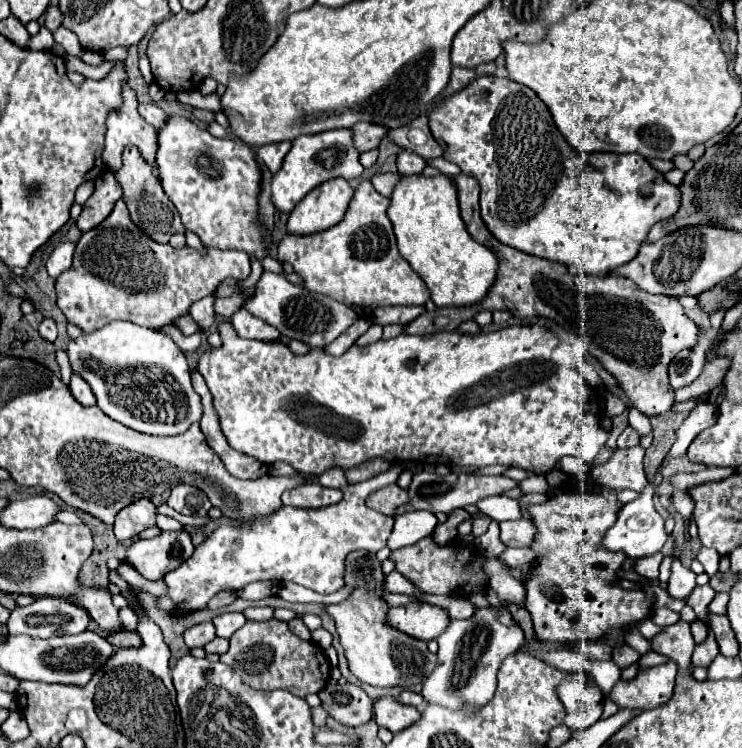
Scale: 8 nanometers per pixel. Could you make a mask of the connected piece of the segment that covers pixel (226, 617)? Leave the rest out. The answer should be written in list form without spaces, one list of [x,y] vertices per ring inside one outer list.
[[[225,612],[225,614],[217,614],[213,618],[217,636],[223,636],[223,638],[231,638],[231,634],[237,632],[245,622],[247,622],[247,618],[241,612]]]

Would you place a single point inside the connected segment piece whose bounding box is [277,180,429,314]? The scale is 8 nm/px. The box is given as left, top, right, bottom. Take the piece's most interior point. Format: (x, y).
(356, 262)

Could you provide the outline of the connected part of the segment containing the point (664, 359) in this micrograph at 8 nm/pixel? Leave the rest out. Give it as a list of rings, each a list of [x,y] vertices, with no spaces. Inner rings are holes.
[[[459,174],[459,176],[451,176],[453,184],[457,188],[457,196],[459,196],[459,208],[461,208],[461,218],[469,230],[469,234],[483,246],[491,246],[491,252],[497,256],[499,260],[499,272],[497,272],[497,280],[493,284],[493,290],[489,290],[489,296],[485,298],[485,302],[481,302],[481,306],[471,306],[471,308],[437,308],[435,312],[425,312],[419,318],[415,318],[411,324],[405,326],[407,334],[435,334],[437,326],[435,326],[435,318],[437,316],[447,316],[449,324],[447,330],[457,330],[461,322],[471,320],[479,310],[511,310],[511,314],[515,314],[517,318],[549,318],[555,320],[561,328],[567,328],[575,334],[579,334],[583,338],[583,342],[587,344],[587,350],[599,360],[599,364],[613,376],[617,378],[621,390],[627,394],[627,398],[633,402],[633,406],[643,412],[645,416],[655,416],[655,414],[663,414],[667,410],[671,410],[673,406],[673,390],[669,386],[669,378],[667,378],[667,366],[671,362],[671,358],[689,346],[697,344],[697,326],[695,322],[685,314],[685,308],[679,304],[677,298],[671,296],[653,296],[653,294],[645,294],[641,288],[637,288],[629,278],[623,276],[611,276],[607,274],[605,278],[589,278],[589,276],[581,276],[581,274],[569,274],[567,266],[551,262],[551,260],[543,260],[537,256],[529,256],[525,252],[519,252],[515,248],[509,248],[501,242],[497,242],[497,238],[493,238],[485,226],[485,222],[479,216],[479,184],[475,178]]]

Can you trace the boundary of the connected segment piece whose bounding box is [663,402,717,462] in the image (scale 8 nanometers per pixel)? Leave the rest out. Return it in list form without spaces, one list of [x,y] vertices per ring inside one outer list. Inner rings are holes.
[[[705,402],[705,404],[695,406],[695,408],[691,410],[689,418],[681,424],[681,428],[677,428],[677,432],[675,432],[675,434],[677,434],[677,440],[675,440],[675,444],[671,446],[671,450],[669,450],[669,454],[665,456],[663,462],[671,460],[671,458],[675,458],[675,456],[685,456],[685,452],[687,452],[689,444],[693,442],[693,438],[695,438],[701,430],[713,426],[715,422],[717,422],[717,408],[715,408],[713,404]]]

